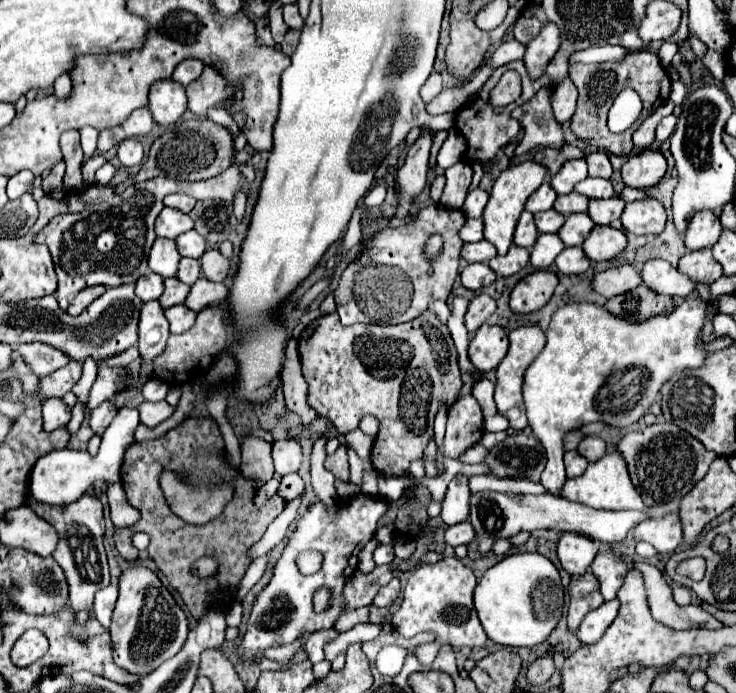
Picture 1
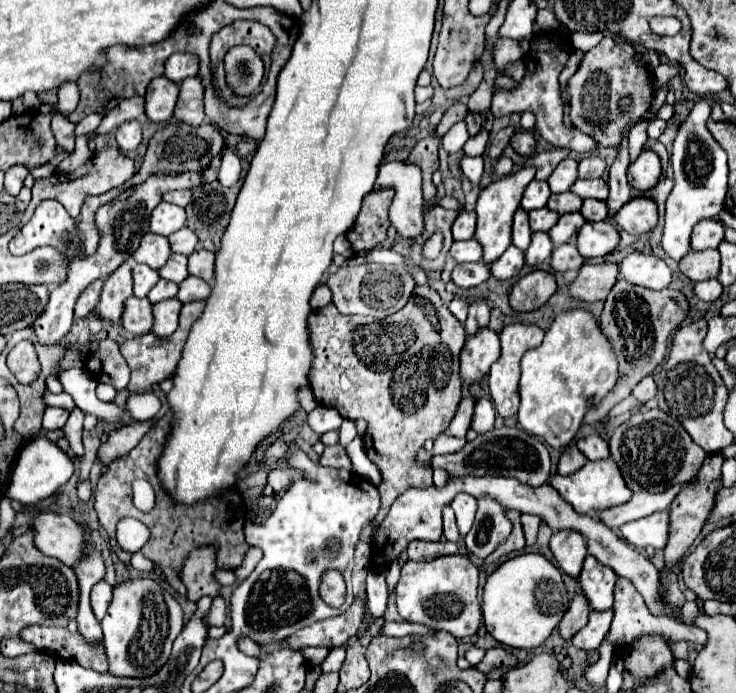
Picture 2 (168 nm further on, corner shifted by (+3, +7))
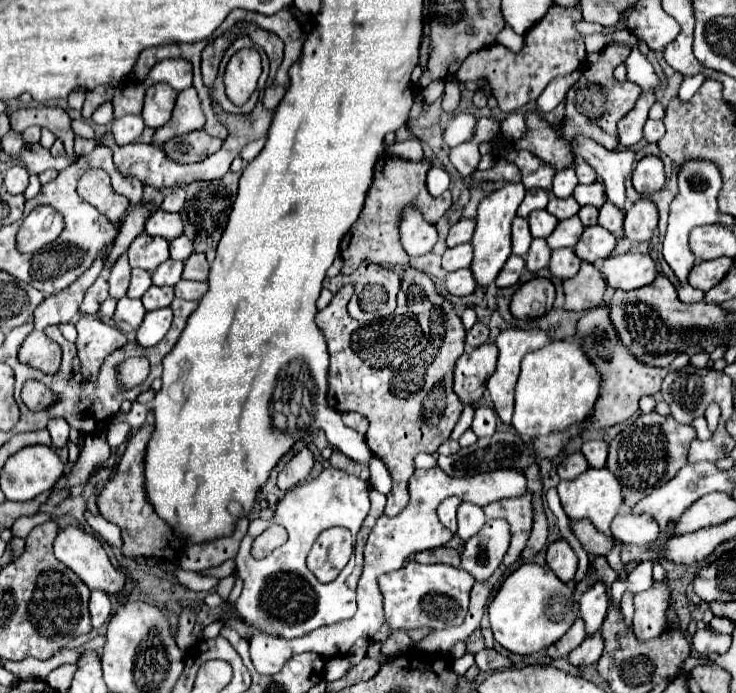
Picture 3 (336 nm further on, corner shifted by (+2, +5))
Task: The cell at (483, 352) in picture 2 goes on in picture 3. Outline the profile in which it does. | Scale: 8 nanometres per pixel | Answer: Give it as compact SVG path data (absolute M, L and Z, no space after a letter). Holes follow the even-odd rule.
M484 343L472 353L464 353L454 367L454 391L462 403L474 403L482 397L486 381L496 369L498 349L494 343Z

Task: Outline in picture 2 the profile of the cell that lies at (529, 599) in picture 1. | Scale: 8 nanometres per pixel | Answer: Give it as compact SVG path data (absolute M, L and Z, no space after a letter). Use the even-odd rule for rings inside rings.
M525 553L505 561L487 577L483 589L483 621L489 635L517 649L535 649L545 643L569 609L569 595L559 569L537 553Z

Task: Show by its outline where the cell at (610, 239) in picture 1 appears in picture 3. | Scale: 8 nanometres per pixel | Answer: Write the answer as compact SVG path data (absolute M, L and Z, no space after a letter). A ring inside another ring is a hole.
M592 225L592 227L584 229L574 251L580 259L584 259L588 263L596 263L600 259L606 259L614 247L616 247L614 235L600 225Z

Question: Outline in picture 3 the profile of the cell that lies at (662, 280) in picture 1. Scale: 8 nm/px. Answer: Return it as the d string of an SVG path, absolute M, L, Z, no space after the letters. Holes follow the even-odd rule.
M624 253L616 257L608 257L598 263L600 271L606 277L606 283L612 289L638 289L650 285L658 277L656 263L650 255L644 253Z

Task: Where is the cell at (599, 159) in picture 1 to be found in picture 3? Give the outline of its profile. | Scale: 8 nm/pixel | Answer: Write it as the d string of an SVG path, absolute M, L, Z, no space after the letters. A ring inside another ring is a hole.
M580 161L578 165L576 165L576 175L578 175L578 181L580 183L594 183L596 181L596 171L588 165L588 163L584 163L584 161Z

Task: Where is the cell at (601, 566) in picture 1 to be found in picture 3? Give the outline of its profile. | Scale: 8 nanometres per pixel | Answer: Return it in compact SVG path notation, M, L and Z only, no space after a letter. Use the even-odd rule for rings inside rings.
M596 581L584 593L580 593L580 617L586 623L586 633L600 631L608 613L608 593L602 581Z

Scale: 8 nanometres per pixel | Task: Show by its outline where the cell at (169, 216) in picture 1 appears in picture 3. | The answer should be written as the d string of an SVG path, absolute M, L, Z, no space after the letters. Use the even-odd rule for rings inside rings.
M158 209L150 215L150 219L146 221L146 233L148 235L156 235L156 237L164 237L166 241L176 239L176 235L182 235L182 217L180 213L168 213L164 209Z

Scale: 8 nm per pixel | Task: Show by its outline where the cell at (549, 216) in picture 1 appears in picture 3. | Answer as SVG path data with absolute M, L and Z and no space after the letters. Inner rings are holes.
M540 209L540 211L530 213L528 223L530 223L530 233L534 237L548 237L556 229L558 219L554 215L548 215L546 209Z

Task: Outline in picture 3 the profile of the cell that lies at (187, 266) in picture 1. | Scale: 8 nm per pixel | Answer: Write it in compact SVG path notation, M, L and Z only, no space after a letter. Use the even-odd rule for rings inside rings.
M174 259L164 261L156 269L156 273L152 273L152 283L154 285L176 285L182 279L182 267L184 267L182 261L174 261Z

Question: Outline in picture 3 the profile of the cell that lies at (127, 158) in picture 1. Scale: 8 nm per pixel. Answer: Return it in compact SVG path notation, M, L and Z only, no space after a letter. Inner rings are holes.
M126 115L126 117L120 117L112 123L112 135L118 145L128 145L128 143L138 141L144 127L146 125L140 115Z

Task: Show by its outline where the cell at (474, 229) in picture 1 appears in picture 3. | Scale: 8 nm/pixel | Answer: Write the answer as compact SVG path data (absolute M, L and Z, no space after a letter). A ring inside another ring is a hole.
M460 219L456 225L450 227L446 245L448 245L448 247L456 247L456 245L460 245L460 243L468 243L468 241L472 239L474 227L476 227L476 223L474 223L472 219Z

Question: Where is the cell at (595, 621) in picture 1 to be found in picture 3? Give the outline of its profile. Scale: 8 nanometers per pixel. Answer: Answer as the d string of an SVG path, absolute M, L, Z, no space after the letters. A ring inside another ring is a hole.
M598 631L598 633L594 633L594 635L588 635L588 637L568 655L568 661L570 661L572 665L576 665L576 667L580 667L580 665L594 665L594 663L600 659L600 655L602 655L602 647L604 647L604 639L602 639L602 635L600 635L600 631Z

